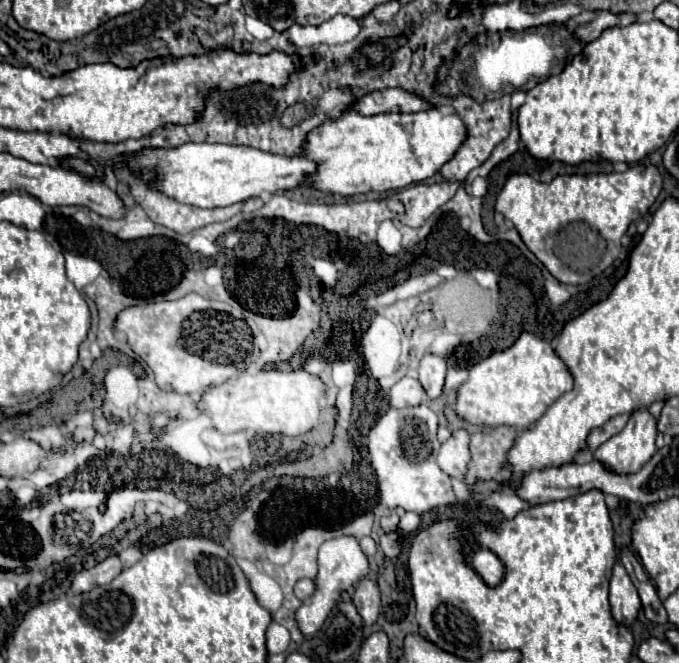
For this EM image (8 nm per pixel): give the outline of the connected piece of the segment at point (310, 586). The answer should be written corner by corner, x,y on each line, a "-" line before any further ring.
302,578
296,582
294,586
294,594
300,598
300,600
308,600
314,592
314,582
310,578

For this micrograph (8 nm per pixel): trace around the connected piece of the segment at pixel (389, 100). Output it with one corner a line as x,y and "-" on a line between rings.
386,88
366,94
352,108
364,116
374,116
382,112
422,112
434,106
426,98
404,88

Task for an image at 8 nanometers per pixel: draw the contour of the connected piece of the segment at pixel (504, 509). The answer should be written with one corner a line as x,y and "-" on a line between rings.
498,492
488,498
482,498
490,508
498,508
506,520
512,520
518,512
532,508
530,502
524,502
522,498
516,498
514,492

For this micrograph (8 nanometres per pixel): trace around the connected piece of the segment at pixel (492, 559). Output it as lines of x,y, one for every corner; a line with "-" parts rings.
476,548
470,556
470,566
482,576
482,580
488,586
498,586
502,576
504,576
504,564
500,558
496,558
494,552
486,548

